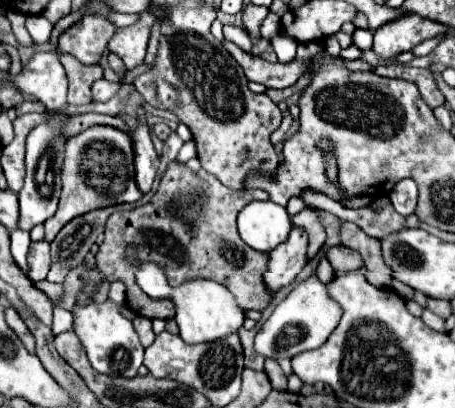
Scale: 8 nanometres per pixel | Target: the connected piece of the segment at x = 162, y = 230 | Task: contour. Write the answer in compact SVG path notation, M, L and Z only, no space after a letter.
M171 162L167 172L161 178L159 190L155 192L153 200L145 206L137 206L133 210L125 210L125 212L113 212L107 220L107 228L105 228L105 240L99 246L99 252L95 254L97 260L97 268L99 272L105 276L105 280L113 282L113 280L121 280L127 286L127 306L145 318L163 318L169 320L175 316L175 306L169 298L163 300L153 300L151 296L147 296L135 282L135 264L127 264L125 262L125 246L129 244L139 244L141 250L137 254L137 264L139 262L155 262L159 268L163 268L169 284L179 286L185 284L189 280L215 280L219 284L223 284L225 288L231 290L231 294L237 298L237 304L243 310L265 310L269 306L269 302L273 300L273 292L267 288L263 274L267 270L267 262L269 262L269 252L257 252L251 246L247 246L239 232L237 232L237 212L253 200L269 200L267 192L261 190L233 190L233 188L225 188L215 176L211 176L209 172L201 170L199 174L191 172L187 166L181 166L177 162Z

